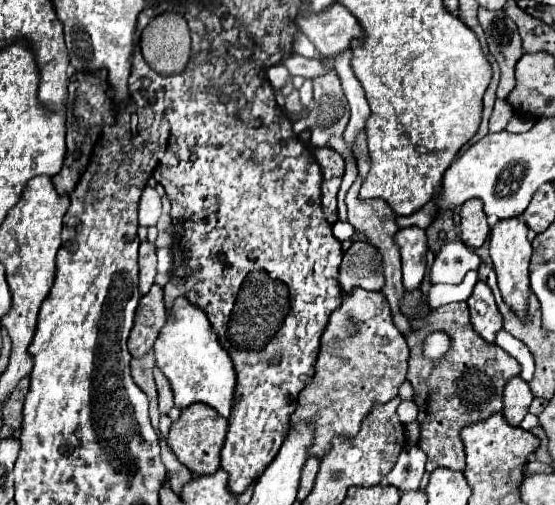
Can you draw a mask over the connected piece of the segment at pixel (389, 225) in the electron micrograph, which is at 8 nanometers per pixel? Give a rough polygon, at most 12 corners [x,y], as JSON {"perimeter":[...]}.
{"perimeter":[[361,177],[345,195],[349,223],[383,255],[391,311],[405,287],[395,213],[383,199],[359,199]]}

